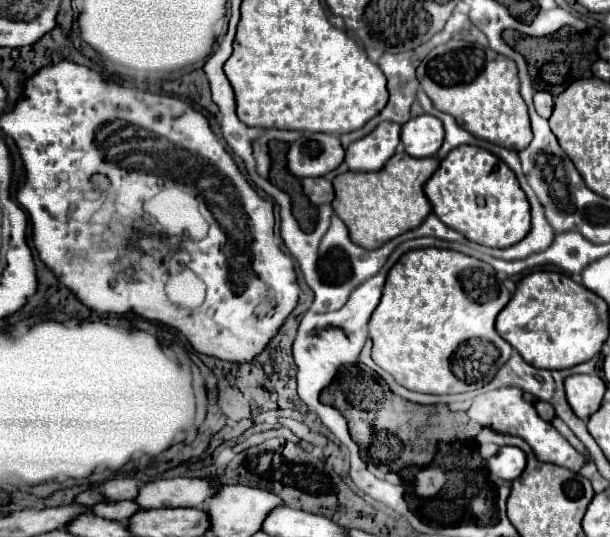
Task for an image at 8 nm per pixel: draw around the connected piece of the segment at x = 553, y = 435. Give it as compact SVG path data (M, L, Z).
M513 386L479 394L479 396L475 396L473 406L469 408L467 414L469 414L471 420L475 420L475 422L479 422L481 426L487 426L487 428L491 428L491 430L495 430L495 432L511 434L511 436L523 438L523 440L531 446L531 450L533 450L533 454L535 454L537 460L541 460L541 462L551 462L551 464L557 464L557 466L565 466L565 468L569 468L569 470L579 472L579 470L589 462L589 458L583 456L581 452L577 452L577 450L553 428L551 422L545 422L545 420L537 414L535 406L529 404L529 402L525 402L521 394L523 394L523 392L521 392L519 388L513 388Z

